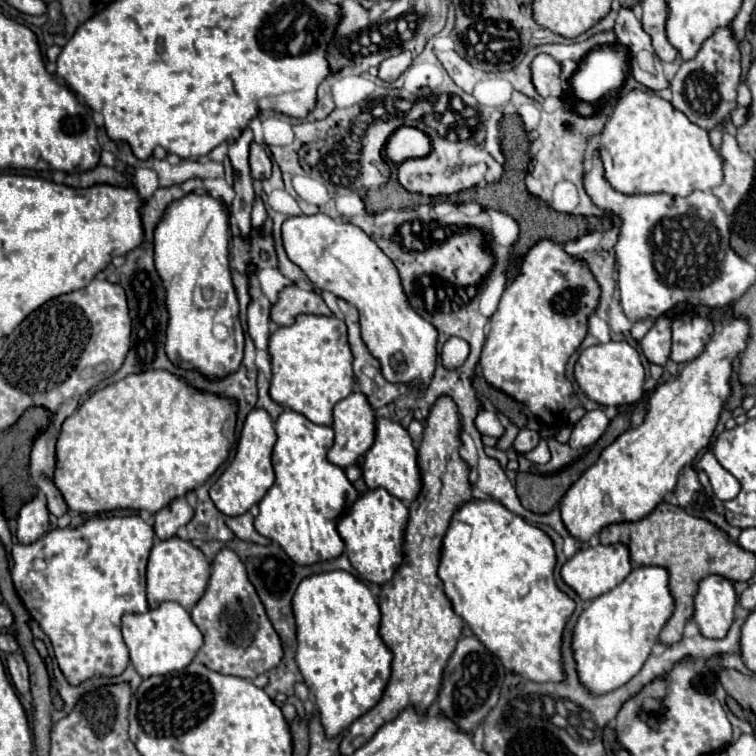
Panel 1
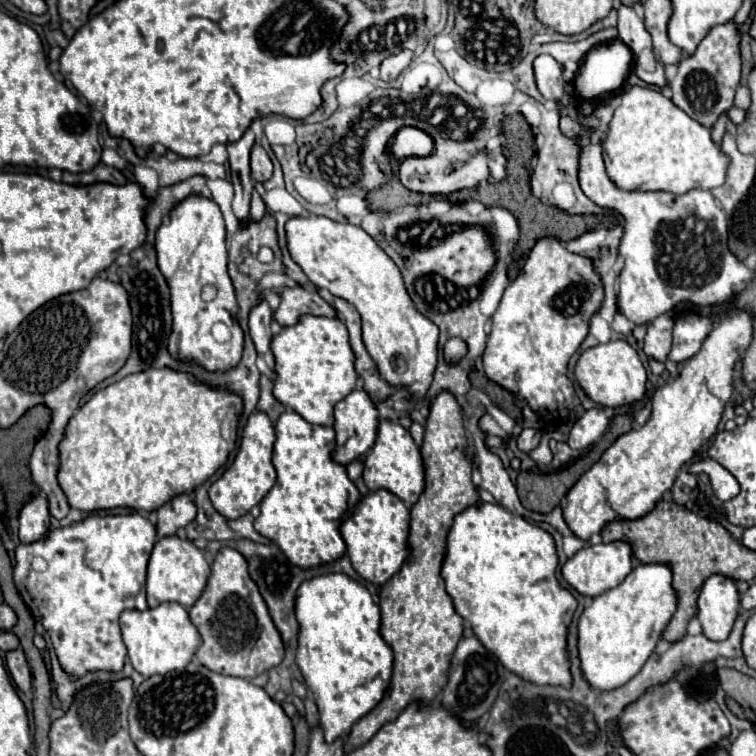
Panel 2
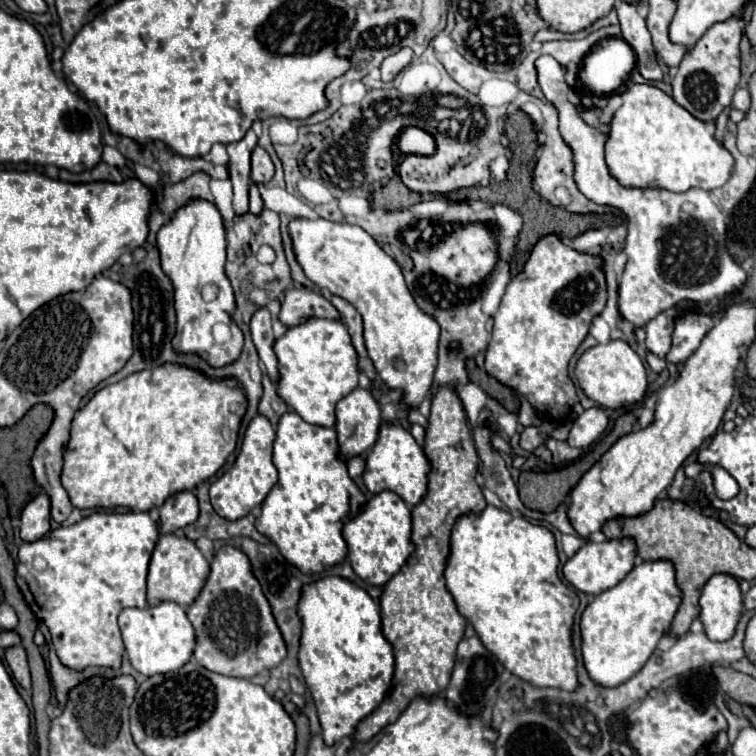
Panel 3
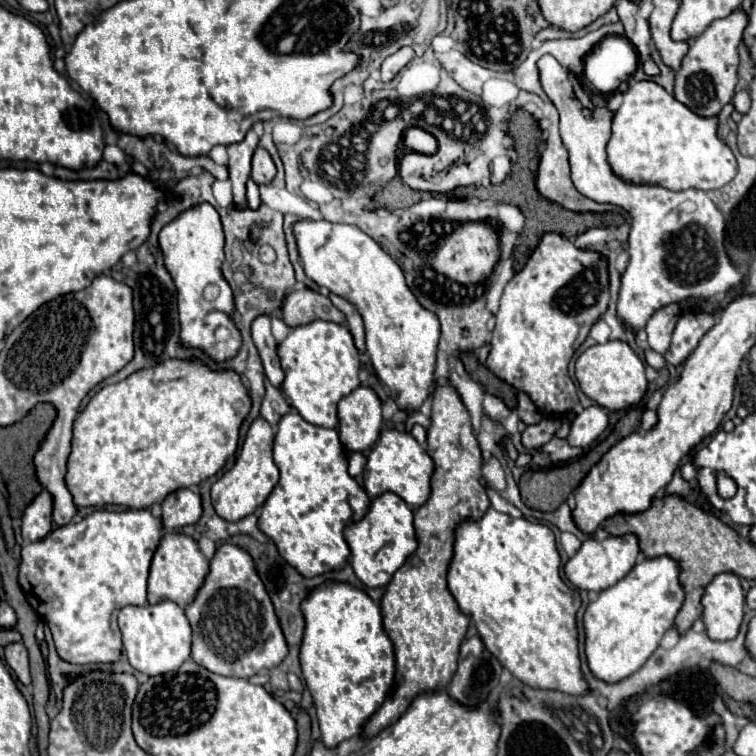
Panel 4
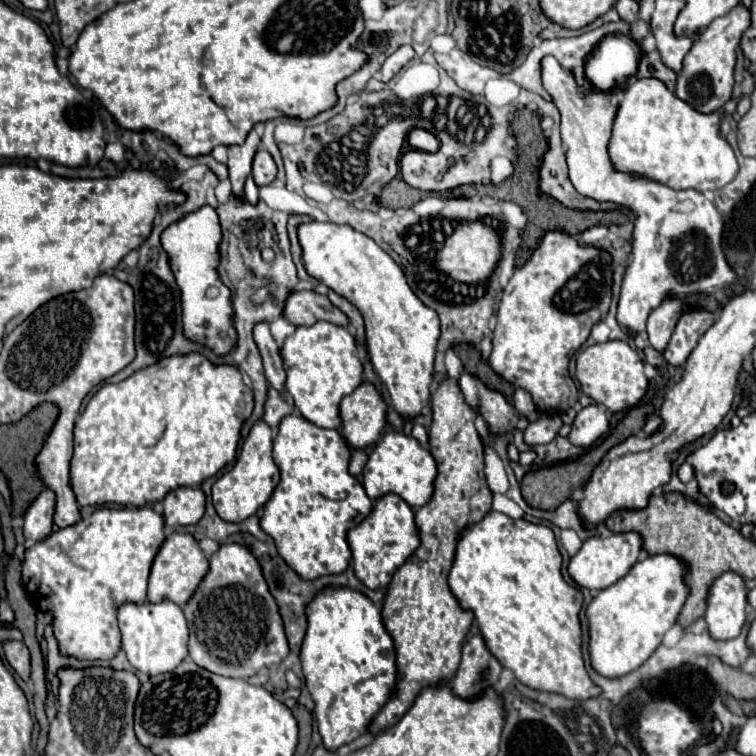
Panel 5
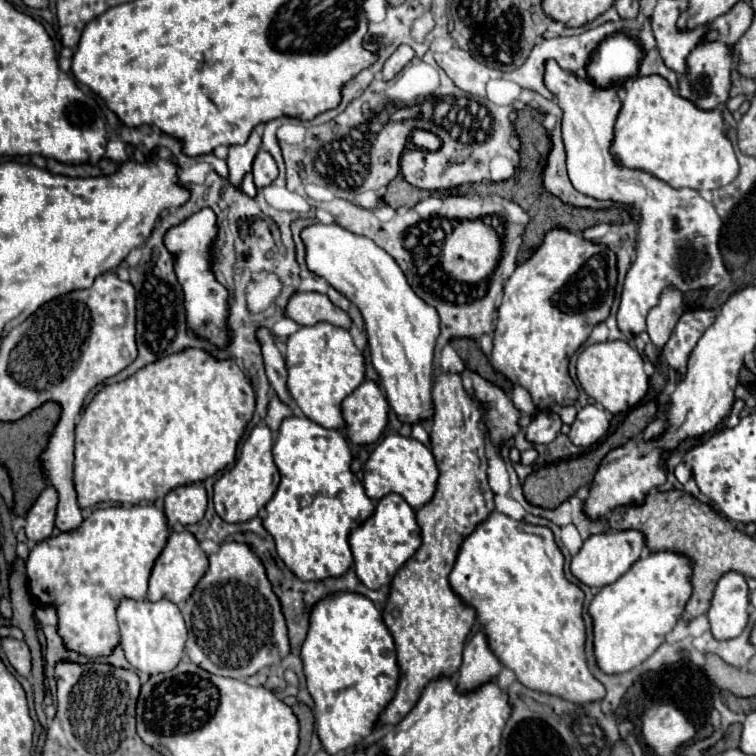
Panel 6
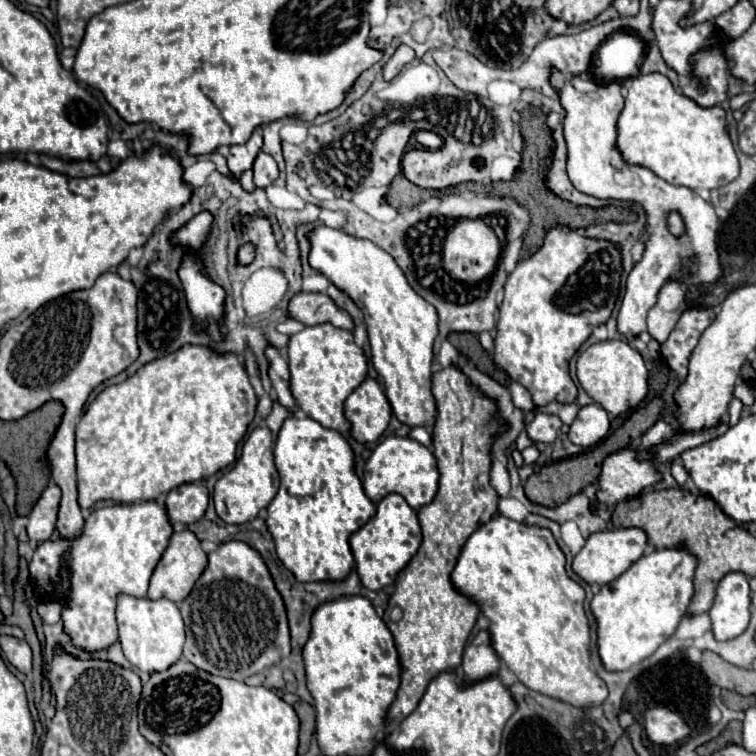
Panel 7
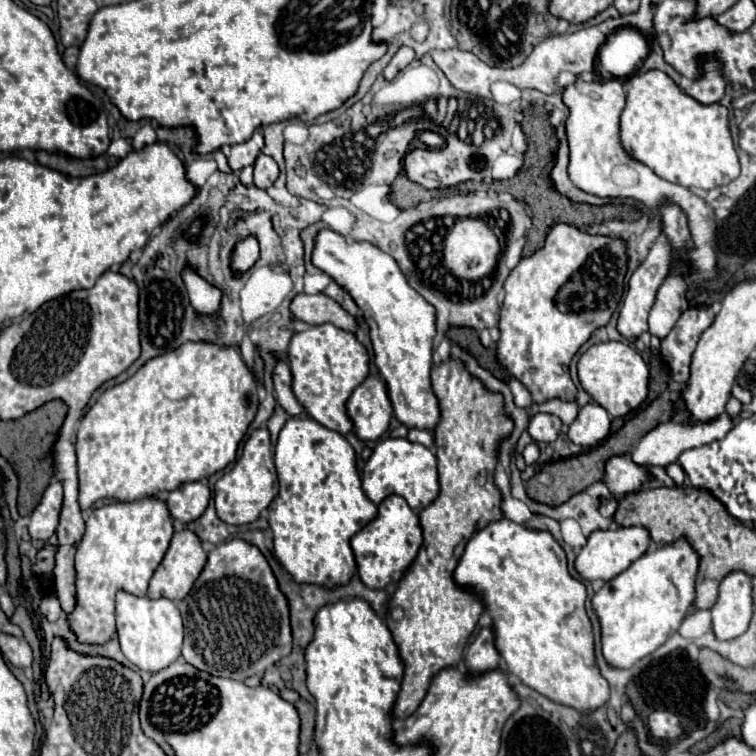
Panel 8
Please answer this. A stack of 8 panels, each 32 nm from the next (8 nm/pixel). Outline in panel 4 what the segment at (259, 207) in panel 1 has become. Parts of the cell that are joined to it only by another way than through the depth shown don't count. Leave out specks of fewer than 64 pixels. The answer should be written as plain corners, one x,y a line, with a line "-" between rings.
250,178
248,184
246,184
246,198
248,198
248,204
250,208
258,208
260,206
260,194
258,194
258,186
256,182

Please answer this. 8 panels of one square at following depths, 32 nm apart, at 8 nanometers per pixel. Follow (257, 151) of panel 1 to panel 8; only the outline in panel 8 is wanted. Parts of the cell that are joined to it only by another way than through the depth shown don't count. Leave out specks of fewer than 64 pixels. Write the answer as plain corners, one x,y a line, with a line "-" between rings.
260,154
254,162
254,186
266,190
276,182
276,178
278,178
278,164
270,156

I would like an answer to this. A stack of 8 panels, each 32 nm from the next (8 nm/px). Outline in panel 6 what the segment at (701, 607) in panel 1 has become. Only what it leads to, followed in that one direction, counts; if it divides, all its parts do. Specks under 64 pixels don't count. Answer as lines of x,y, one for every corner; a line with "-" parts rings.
738,572
724,574
716,588
712,606
708,610
712,634
716,640
730,640
740,636
748,624
750,590
746,578

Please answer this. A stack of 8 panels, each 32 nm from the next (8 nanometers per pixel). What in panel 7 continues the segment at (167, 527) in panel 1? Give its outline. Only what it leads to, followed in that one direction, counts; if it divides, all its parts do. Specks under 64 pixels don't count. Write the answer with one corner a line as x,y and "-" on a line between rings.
198,482
174,488
166,498
166,510
172,522
192,524
200,520
208,506
208,488

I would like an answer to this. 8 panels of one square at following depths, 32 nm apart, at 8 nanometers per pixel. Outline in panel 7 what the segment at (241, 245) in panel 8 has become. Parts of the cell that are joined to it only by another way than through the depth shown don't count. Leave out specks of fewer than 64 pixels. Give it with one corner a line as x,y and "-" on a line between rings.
246,242
240,246
240,250
238,250
240,266
248,266
254,260
254,256
256,256
256,246
252,242

